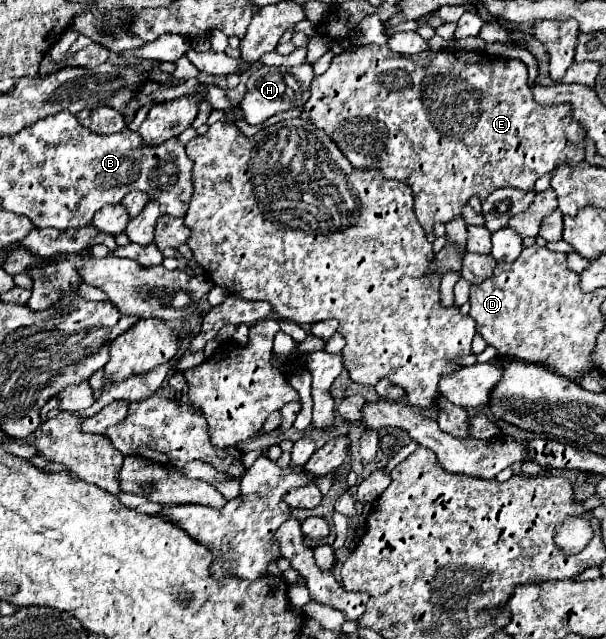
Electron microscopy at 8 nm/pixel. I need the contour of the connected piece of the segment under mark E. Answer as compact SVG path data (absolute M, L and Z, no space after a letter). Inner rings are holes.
M366 45L366 47L358 47L354 51L344 51L336 57L332 57L332 63L330 63L326 73L314 77L312 95L304 103L304 113L318 129L328 133L328 137L338 145L338 149L352 163L352 167L378 169L384 175L384 179L404 181L414 193L412 195L414 197L414 215L426 233L432 233L436 223L446 225L446 223L454 221L456 217L462 217L462 209L464 209L466 201L474 195L480 201L484 201L492 191L496 191L500 187L514 187L520 191L532 191L536 179L542 177L544 173L550 173L560 165L574 167L574 165L584 161L582 139L586 137L586 133L584 133L582 125L572 119L570 105L538 105L532 99L532 91L528 85L528 67L520 59L496 59L496 57L488 57L486 53L466 53L466 51L446 51L444 49L444 51L436 51L436 53L426 51L420 55L396 55L396 53L388 51L386 45L382 45L382 47L380 45ZM414 69L428 69L428 83L424 79L416 79Z

